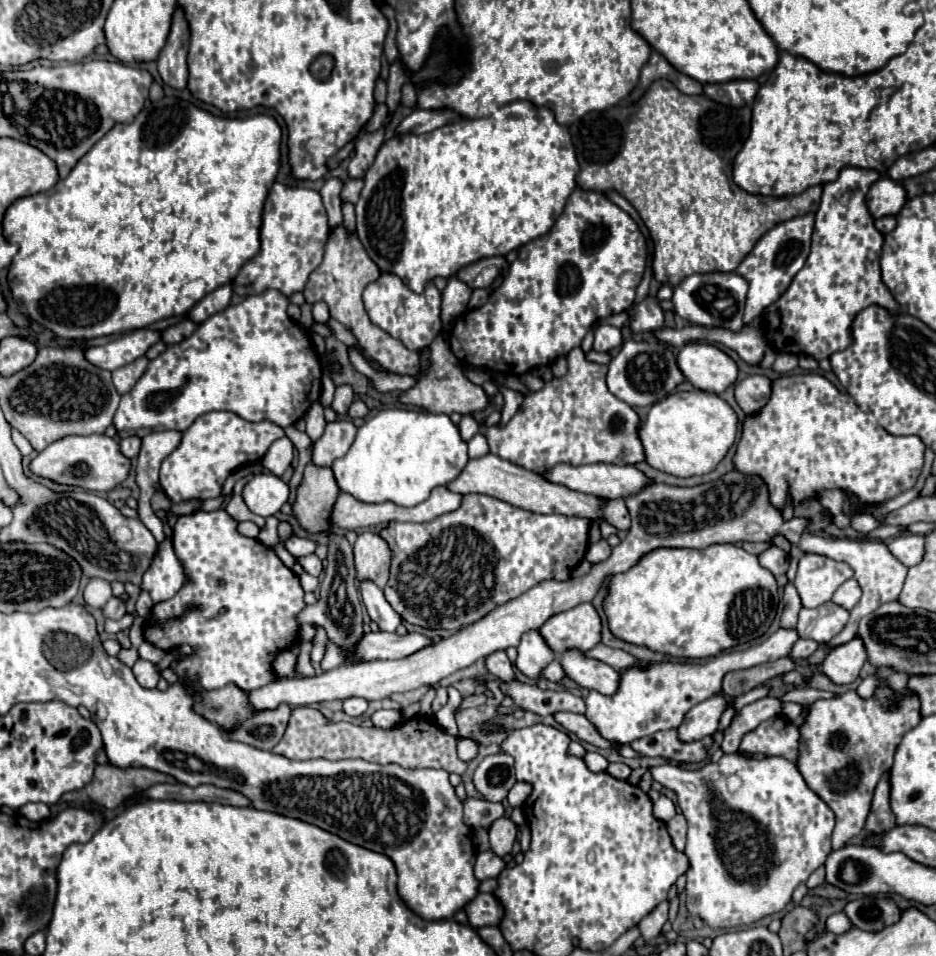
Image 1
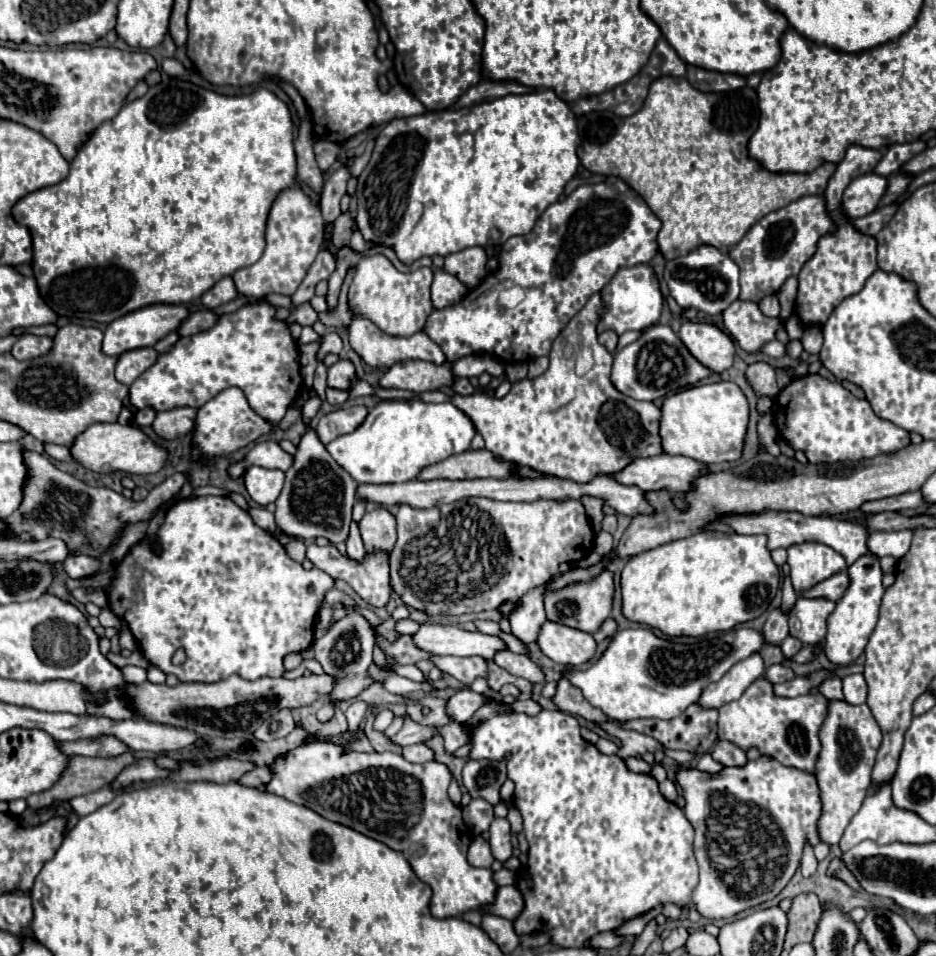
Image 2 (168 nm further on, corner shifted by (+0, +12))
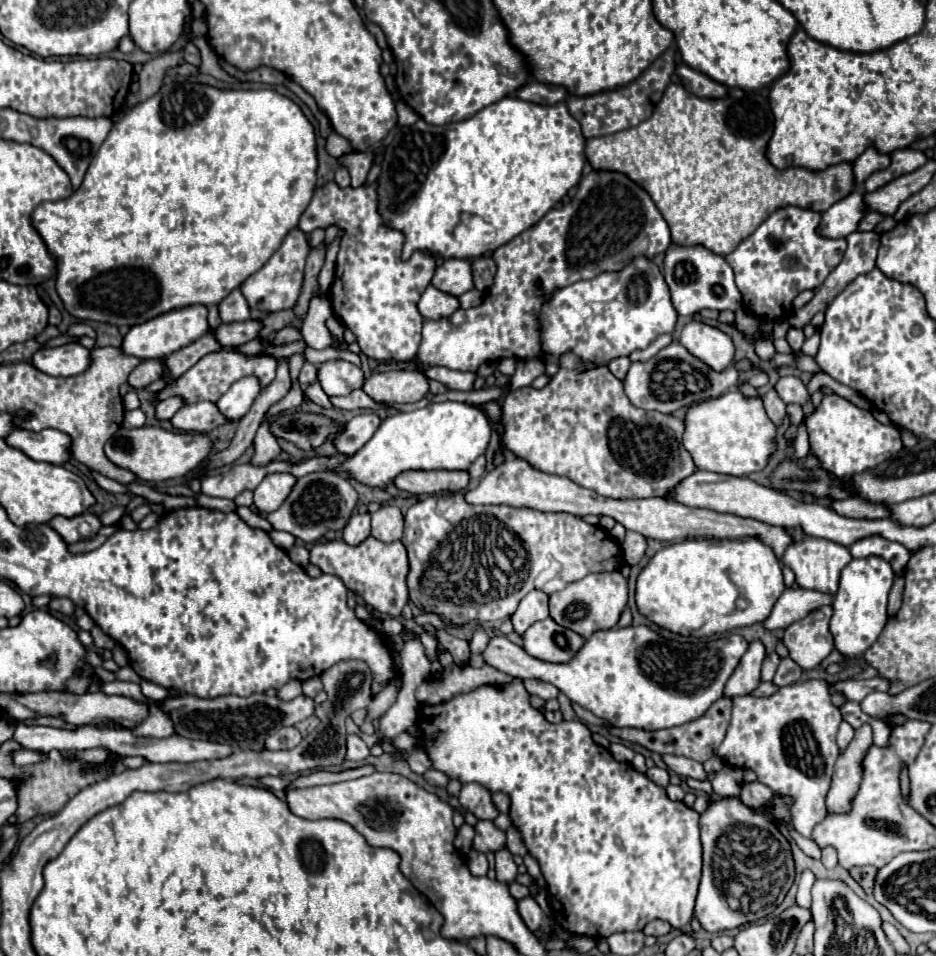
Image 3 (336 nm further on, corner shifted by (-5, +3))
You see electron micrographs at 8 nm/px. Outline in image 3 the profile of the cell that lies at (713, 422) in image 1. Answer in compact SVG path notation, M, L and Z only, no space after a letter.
M728 391L688 409L682 443L698 469L740 477L762 471L768 465L768 459L776 451L776 425L768 419L760 397Z

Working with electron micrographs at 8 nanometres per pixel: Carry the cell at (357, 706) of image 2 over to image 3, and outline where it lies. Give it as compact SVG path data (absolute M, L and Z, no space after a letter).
M348 735L348 759L364 761L368 757L370 757L370 749L364 745L364 741L358 735Z

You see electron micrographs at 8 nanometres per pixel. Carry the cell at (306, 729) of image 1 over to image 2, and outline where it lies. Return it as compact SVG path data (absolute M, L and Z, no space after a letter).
M427 744L403 746L403 758L409 762L429 762L435 758L435 752Z

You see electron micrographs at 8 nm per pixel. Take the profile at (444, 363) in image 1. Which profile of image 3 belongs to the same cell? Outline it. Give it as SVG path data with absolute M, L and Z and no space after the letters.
M416 371L372 373L362 389L376 403L416 403L428 393L428 379Z

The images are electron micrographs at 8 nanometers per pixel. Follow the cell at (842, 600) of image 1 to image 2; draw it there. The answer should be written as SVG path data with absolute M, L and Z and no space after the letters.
M843 570L843 572L833 574L833 576L827 578L827 580L819 582L819 584L813 586L811 590L803 592L801 596L807 596L807 598L827 598L827 600L837 602L837 600L845 594L847 588L849 588L849 576L847 576L847 572Z

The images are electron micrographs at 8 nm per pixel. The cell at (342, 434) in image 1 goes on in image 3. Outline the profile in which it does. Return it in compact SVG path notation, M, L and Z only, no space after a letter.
M362 413L358 417L354 417L348 427L344 429L344 435L340 435L340 439L336 439L336 449L342 455L354 455L358 449L362 449L372 435L376 433L376 429L380 427L382 419L376 413Z

